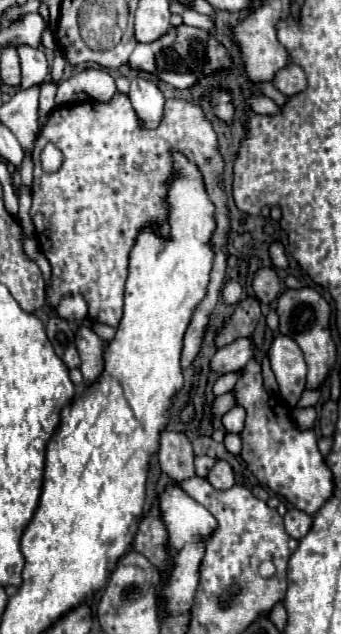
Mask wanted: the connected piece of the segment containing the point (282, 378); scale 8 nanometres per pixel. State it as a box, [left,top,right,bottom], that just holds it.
[269,335,307,407]

